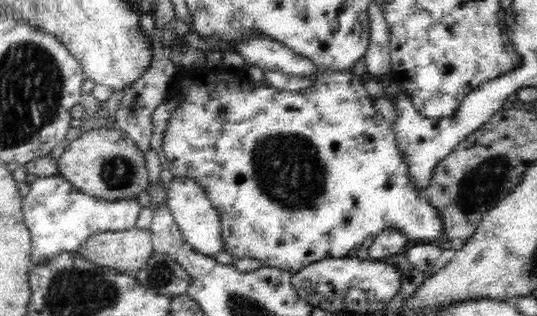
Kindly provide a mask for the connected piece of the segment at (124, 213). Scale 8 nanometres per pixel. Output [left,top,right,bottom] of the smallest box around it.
[22,174,141,265]

